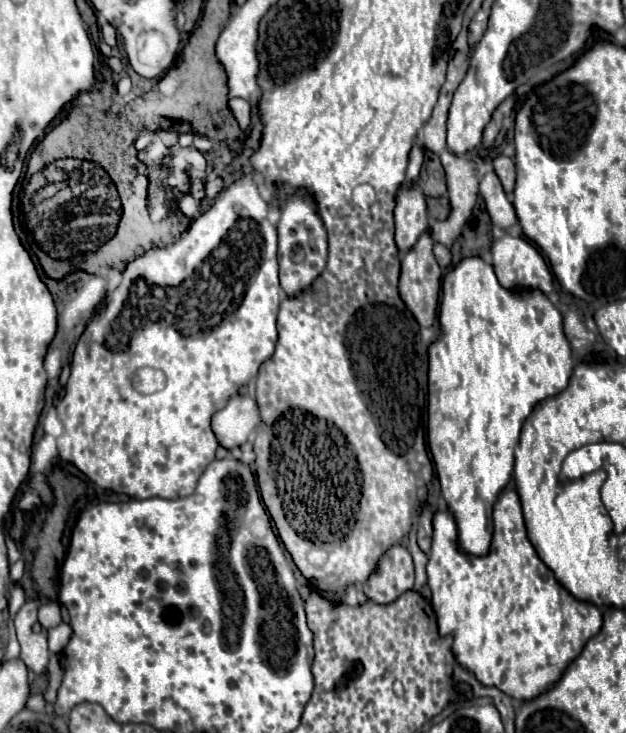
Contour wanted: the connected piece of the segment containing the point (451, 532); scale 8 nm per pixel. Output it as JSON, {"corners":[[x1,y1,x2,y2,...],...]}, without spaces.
{"corners":[[505,488,493,506,493,540,489,552,485,556,473,556,459,552,457,544,455,516,449,510,435,512,427,584,431,588,431,604,437,614,441,636,453,636,457,662,469,668,481,684,497,686,517,700,529,700,529,696,545,692,545,688,557,680,557,672,561,672,561,668,581,652,585,642,601,630,601,610,595,604,571,596,539,558,527,538,521,502,513,488]]}

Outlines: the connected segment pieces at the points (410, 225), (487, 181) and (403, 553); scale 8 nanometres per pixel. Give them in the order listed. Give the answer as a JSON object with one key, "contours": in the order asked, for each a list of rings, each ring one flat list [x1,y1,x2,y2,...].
{"contours":[[[403,184,395,208,395,244,401,256,405,256,427,230,427,220,429,216,421,188,405,188]],[[489,172,483,176,481,184,479,184,479,192,485,200,487,212,493,220,495,226,499,226,501,230,509,230,511,226,517,224,517,214,513,204,507,200,507,194,501,186,501,182,497,180,495,172]],[[391,546,379,560,377,570,363,582,363,592,377,604,389,604,413,588,413,560,405,546]]]}

